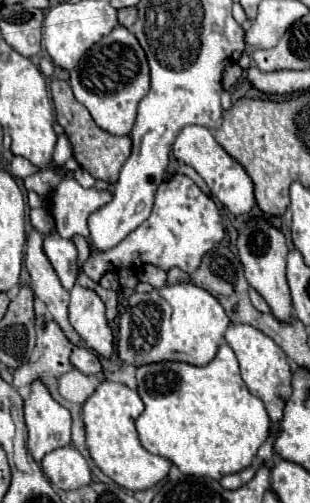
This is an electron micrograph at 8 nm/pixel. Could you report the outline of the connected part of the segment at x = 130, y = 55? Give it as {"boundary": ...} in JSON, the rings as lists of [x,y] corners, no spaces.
{"boundary":[[[118,24],[108,36],[104,36],[82,56],[78,66],[70,72],[70,86],[76,100],[88,108],[94,122],[102,130],[116,136],[130,134],[138,102],[150,90],[150,68],[136,36]]]}

